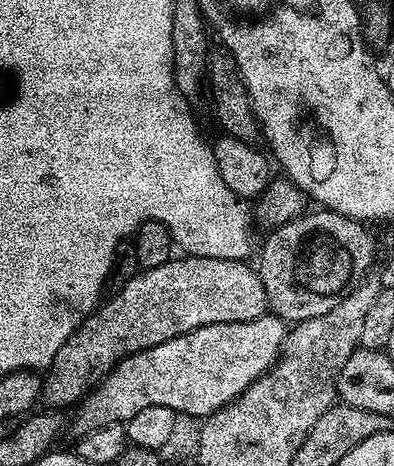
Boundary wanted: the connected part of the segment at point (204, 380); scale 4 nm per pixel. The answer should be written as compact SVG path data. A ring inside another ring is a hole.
M268 312L248 322L202 326L148 350L138 350L117 362L83 399L74 411L75 423L70 423L70 433L72 430L72 435L78 436L93 432L93 428L105 428L105 424L125 424L137 412L154 406L169 408L179 416L188 414L196 420L207 418L241 396L249 384L275 365L288 333L288 323Z

